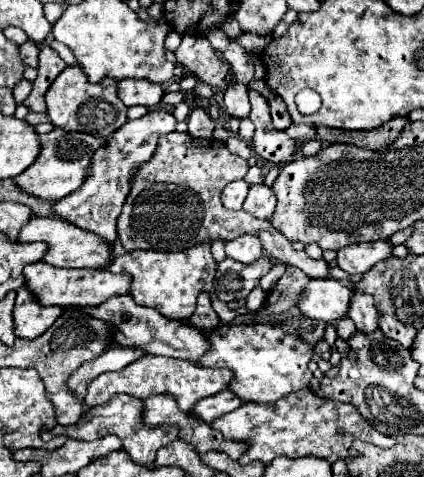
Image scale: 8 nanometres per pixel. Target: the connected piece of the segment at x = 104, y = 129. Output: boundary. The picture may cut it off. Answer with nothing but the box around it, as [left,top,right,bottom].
[45,66,127,138]

